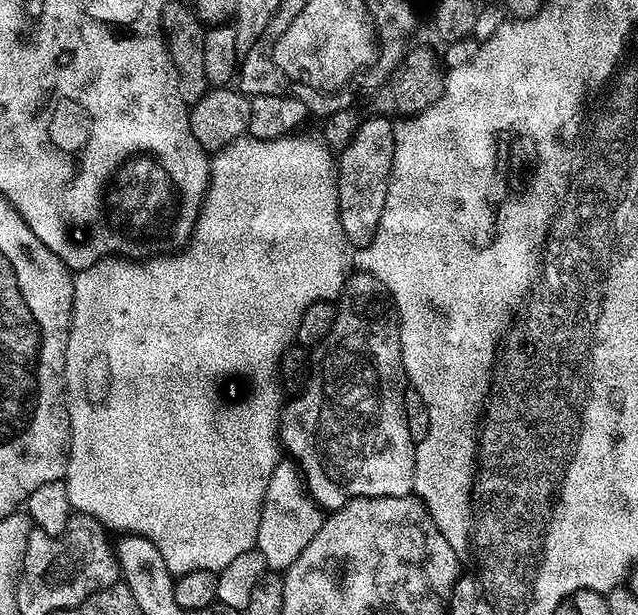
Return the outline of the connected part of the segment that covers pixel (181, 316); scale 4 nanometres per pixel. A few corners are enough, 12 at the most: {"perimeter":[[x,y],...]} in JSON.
{"perimeter":[[328,145],[216,150],[183,251],[73,279],[65,495],[256,546],[281,357],[351,269]]}

